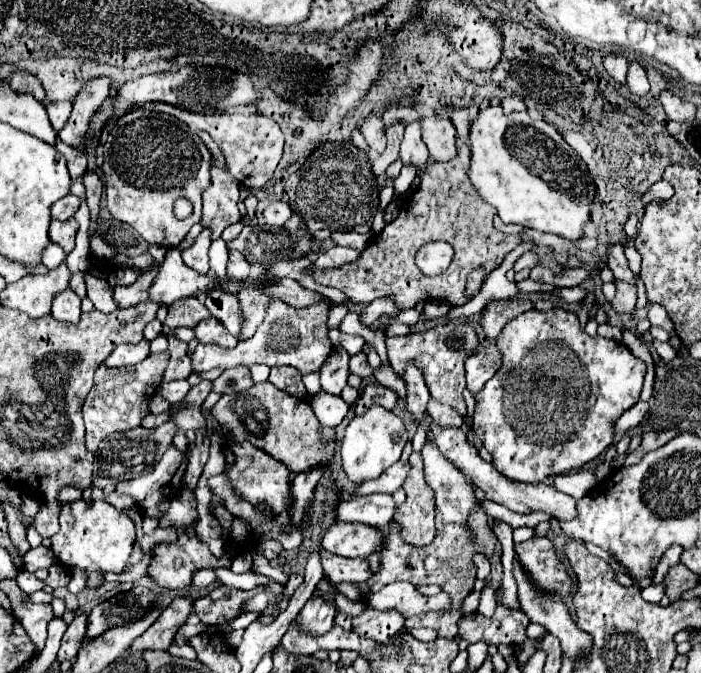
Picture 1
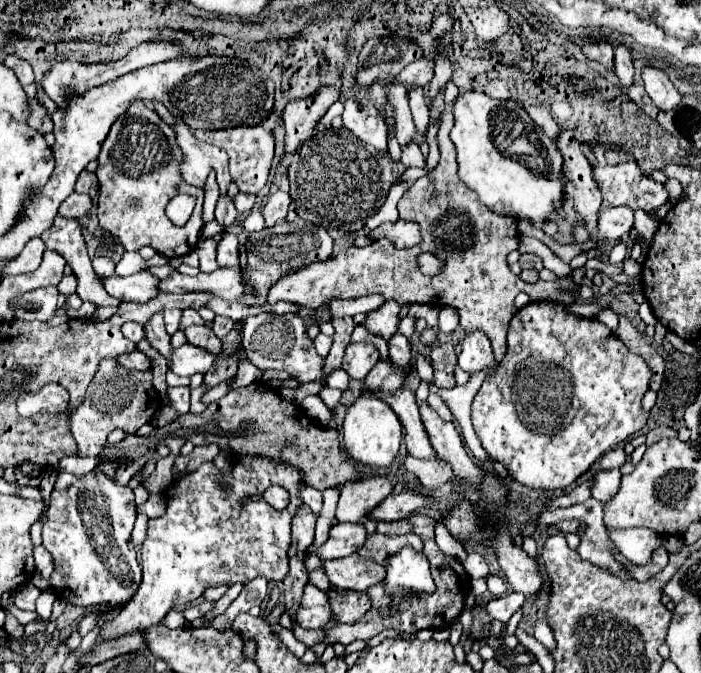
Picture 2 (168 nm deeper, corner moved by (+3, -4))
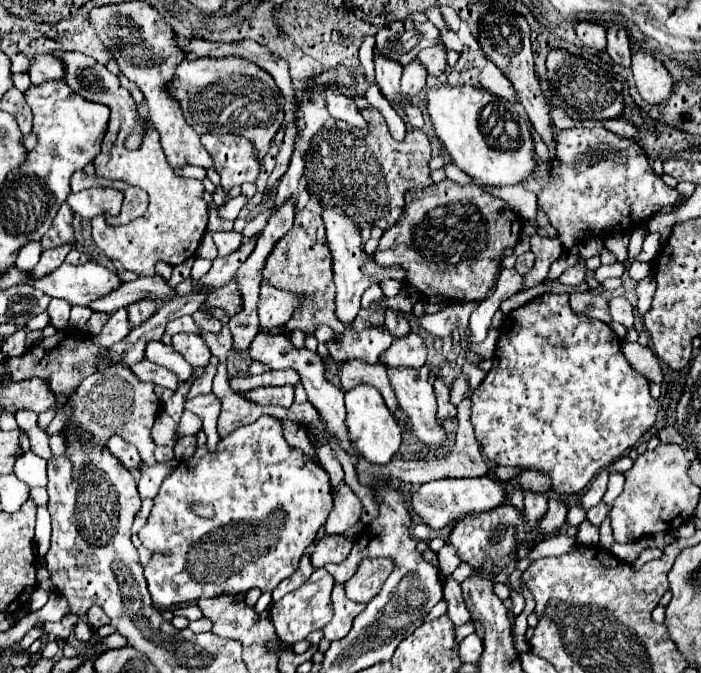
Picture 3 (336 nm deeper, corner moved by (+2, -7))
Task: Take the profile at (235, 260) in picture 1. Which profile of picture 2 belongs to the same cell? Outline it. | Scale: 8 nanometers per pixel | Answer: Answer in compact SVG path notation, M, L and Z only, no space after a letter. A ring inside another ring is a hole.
M224 232L222 240L218 242L218 248L216 248L216 260L218 260L218 266L236 266L238 264L238 236L236 234L230 234L230 232Z

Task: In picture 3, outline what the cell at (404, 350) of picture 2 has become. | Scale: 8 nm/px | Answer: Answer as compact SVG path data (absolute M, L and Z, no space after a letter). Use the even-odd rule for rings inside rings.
M391 311L385 315L385 327L393 335L393 339L401 339L401 335L409 335L411 333L409 323L403 317L399 317L397 313L391 313Z

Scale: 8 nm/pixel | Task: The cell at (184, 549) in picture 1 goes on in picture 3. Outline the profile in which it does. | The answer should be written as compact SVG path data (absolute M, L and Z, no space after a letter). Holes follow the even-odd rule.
M267 415L221 439L215 453L209 453L207 447L197 447L195 455L183 459L163 481L153 501L155 505L147 525L139 531L139 539L143 547L153 553L151 561L145 565L145 579L157 611L203 597L247 593L253 587L271 593L283 579L297 571L299 559L305 549L313 545L319 527L333 509L329 475L325 469L315 465L301 449L289 447L283 439L281 423ZM191 503L211 503L215 515L203 519L191 511Z

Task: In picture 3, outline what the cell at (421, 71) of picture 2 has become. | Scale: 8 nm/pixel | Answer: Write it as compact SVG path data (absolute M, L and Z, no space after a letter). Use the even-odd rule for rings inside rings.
M441 47L423 49L417 55L417 59L419 59L419 63L423 63L423 67L427 69L429 75L439 77L441 73L445 73L445 67L447 67L447 51L445 49L441 49Z

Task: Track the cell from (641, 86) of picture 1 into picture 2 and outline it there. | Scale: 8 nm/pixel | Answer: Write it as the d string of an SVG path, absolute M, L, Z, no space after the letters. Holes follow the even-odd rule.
M618 44L614 48L614 70L616 70L616 74L624 86L632 84L632 76L634 76L632 56L624 44Z

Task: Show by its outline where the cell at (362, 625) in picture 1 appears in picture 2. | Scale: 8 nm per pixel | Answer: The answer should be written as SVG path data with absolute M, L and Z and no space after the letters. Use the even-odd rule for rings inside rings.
M330 586L328 598L330 598L334 622L354 624L372 608L372 600L368 598L368 594L354 592L354 590L342 590L342 588Z

